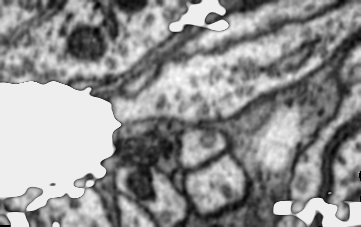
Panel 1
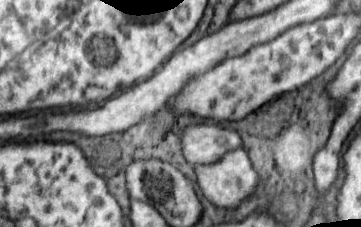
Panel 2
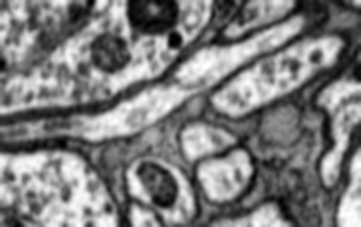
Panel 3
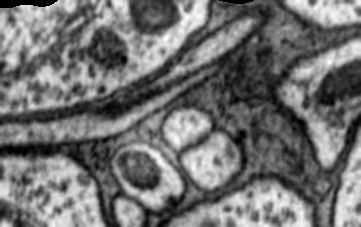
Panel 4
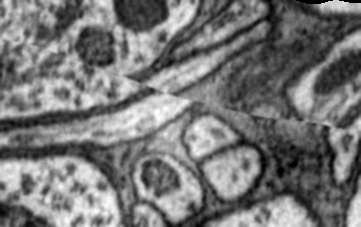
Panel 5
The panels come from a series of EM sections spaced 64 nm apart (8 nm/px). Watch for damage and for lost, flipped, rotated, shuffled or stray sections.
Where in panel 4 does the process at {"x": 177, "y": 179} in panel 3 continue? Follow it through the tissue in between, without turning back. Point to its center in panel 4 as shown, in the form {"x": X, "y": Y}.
{"x": 144, "y": 173}

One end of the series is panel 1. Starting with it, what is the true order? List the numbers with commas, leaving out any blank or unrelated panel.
1, 2, 3, 5, 4

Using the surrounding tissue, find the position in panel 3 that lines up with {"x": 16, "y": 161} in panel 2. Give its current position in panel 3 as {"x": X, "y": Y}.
{"x": 22, "y": 163}

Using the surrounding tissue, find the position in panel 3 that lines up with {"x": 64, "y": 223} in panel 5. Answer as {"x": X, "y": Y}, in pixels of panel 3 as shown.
{"x": 51, "y": 219}

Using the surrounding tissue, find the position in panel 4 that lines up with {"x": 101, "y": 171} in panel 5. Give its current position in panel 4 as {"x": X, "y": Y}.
{"x": 88, "y": 167}

